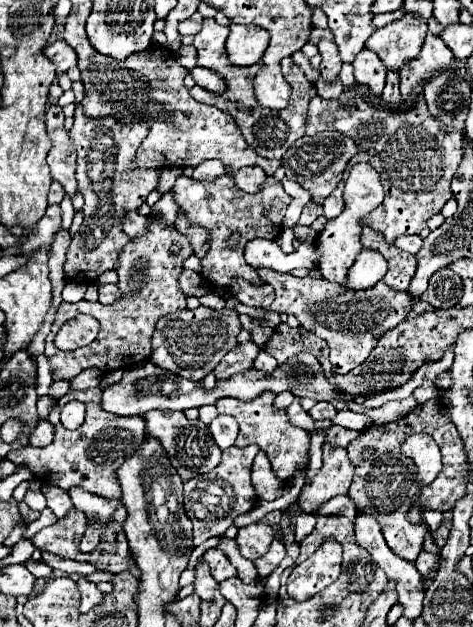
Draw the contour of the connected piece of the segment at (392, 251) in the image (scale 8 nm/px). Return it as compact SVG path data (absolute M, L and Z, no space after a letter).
M373 242L371 246L379 252L383 252L383 256L389 262L389 272L385 274L385 282L395 290L407 290L409 282L415 274L415 268L417 268L415 256L409 252L403 252L387 242Z

